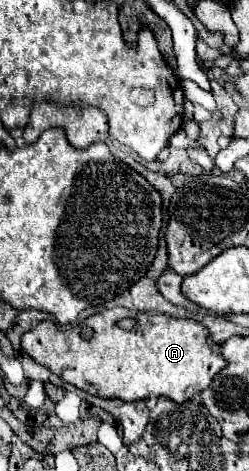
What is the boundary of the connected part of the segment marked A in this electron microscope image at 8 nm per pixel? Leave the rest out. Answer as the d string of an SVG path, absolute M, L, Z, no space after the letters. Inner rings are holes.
M115 307L105 313L95 313L71 329L57 327L51 319L41 321L21 337L21 347L37 363L43 363L63 381L85 393L119 397L123 401L163 395L175 403L187 403L193 395L203 393L211 379L227 367L223 355L211 351L207 333L207 327L193 319L175 319L163 313L147 315ZM129 315L139 321L139 327L133 331L117 325L119 319Z

